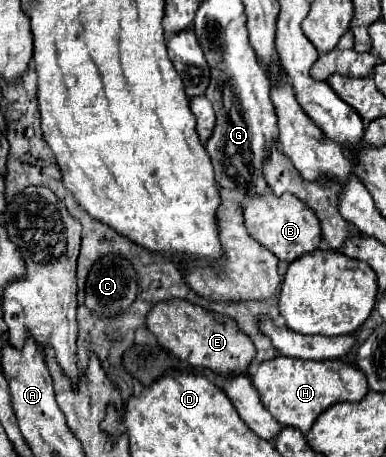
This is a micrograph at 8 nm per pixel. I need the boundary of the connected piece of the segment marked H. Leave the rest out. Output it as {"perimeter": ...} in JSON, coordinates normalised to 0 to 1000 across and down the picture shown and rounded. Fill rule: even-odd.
{"perimeter":[[[712,781],[702,790],[681,790],[655,821],[655,842],[666,847],[692,899],[728,930],[769,934],[785,947],[811,934],[816,917],[847,891],[883,877],[935,877],[956,851],[946,821],[909,794],[894,794],[883,786],[785,790],[749,781]]]}

